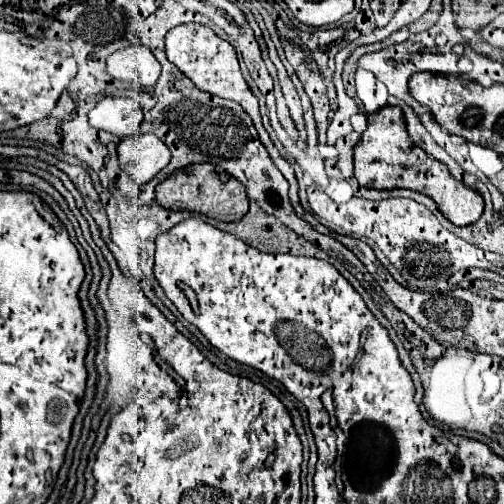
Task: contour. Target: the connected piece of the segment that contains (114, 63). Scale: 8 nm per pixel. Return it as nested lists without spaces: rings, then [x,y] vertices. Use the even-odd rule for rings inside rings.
[[[130,45],[108,57],[106,73],[118,81],[154,85],[160,77],[160,63],[144,45]]]

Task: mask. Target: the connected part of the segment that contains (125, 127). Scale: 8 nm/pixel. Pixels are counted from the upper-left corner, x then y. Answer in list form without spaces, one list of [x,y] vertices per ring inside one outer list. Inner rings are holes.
[[[106,97],[88,113],[88,119],[94,129],[102,129],[118,137],[130,137],[138,133],[142,109],[136,99]]]

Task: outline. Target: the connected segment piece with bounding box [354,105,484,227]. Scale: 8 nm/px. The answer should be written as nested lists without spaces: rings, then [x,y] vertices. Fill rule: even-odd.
[[[386,105],[368,115],[368,127],[354,147],[354,175],[362,187],[370,189],[412,189],[428,195],[440,213],[454,225],[464,227],[478,221],[484,209],[482,197],[456,181],[444,163],[430,157],[422,147],[414,145],[406,133],[402,109]]]

